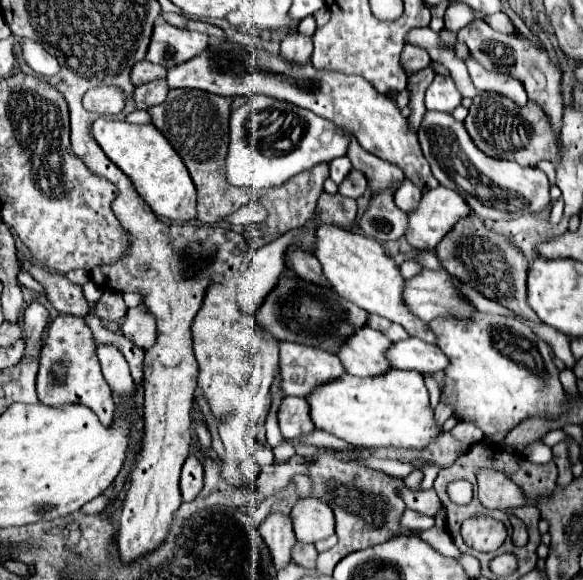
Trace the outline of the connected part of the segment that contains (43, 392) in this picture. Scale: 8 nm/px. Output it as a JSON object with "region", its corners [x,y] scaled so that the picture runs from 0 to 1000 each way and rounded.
{"region":[[[98,543],[84,557],[84,574],[67,616],[63,643],[63,681],[67,691],[87,702],[108,695],[142,695],[160,705],[177,733],[194,726],[194,681],[190,667],[173,647],[170,619],[163,612],[163,588],[146,550],[129,543]]]}

